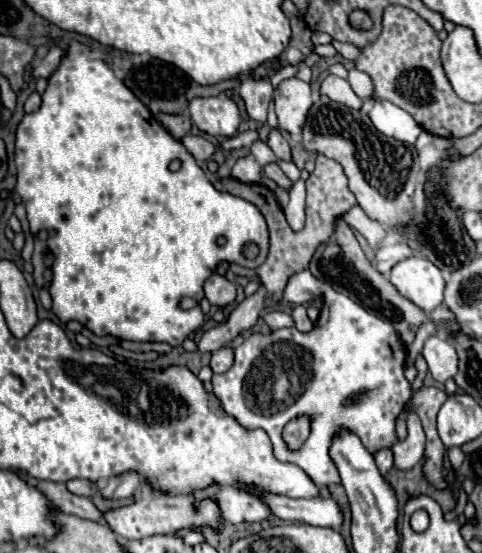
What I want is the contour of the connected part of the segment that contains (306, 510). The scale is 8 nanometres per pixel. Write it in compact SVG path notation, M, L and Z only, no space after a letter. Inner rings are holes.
M252 490L252 494L260 494L266 498L268 506L272 508L274 516L290 522L304 522L312 526L328 526L334 530L340 530L344 522L342 506L328 494L320 494L316 498L300 498L292 500L286 496L272 496L262 490Z

